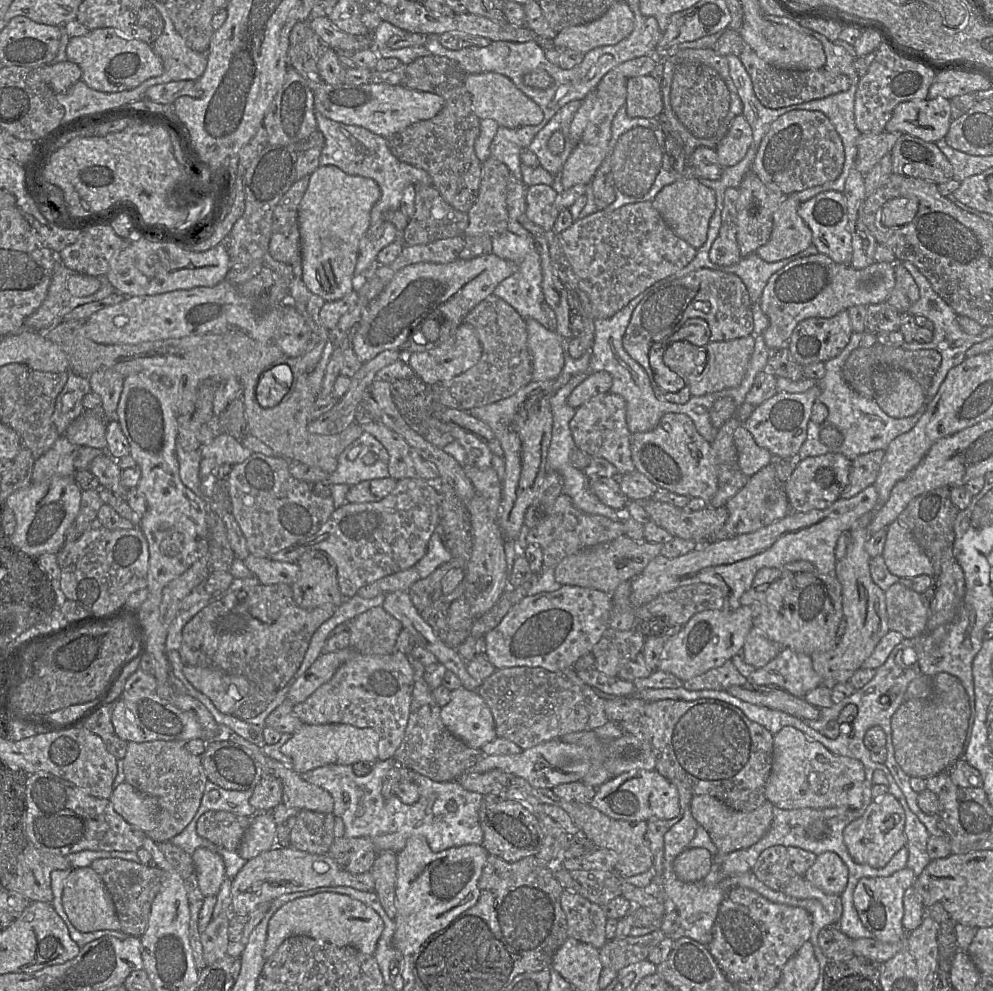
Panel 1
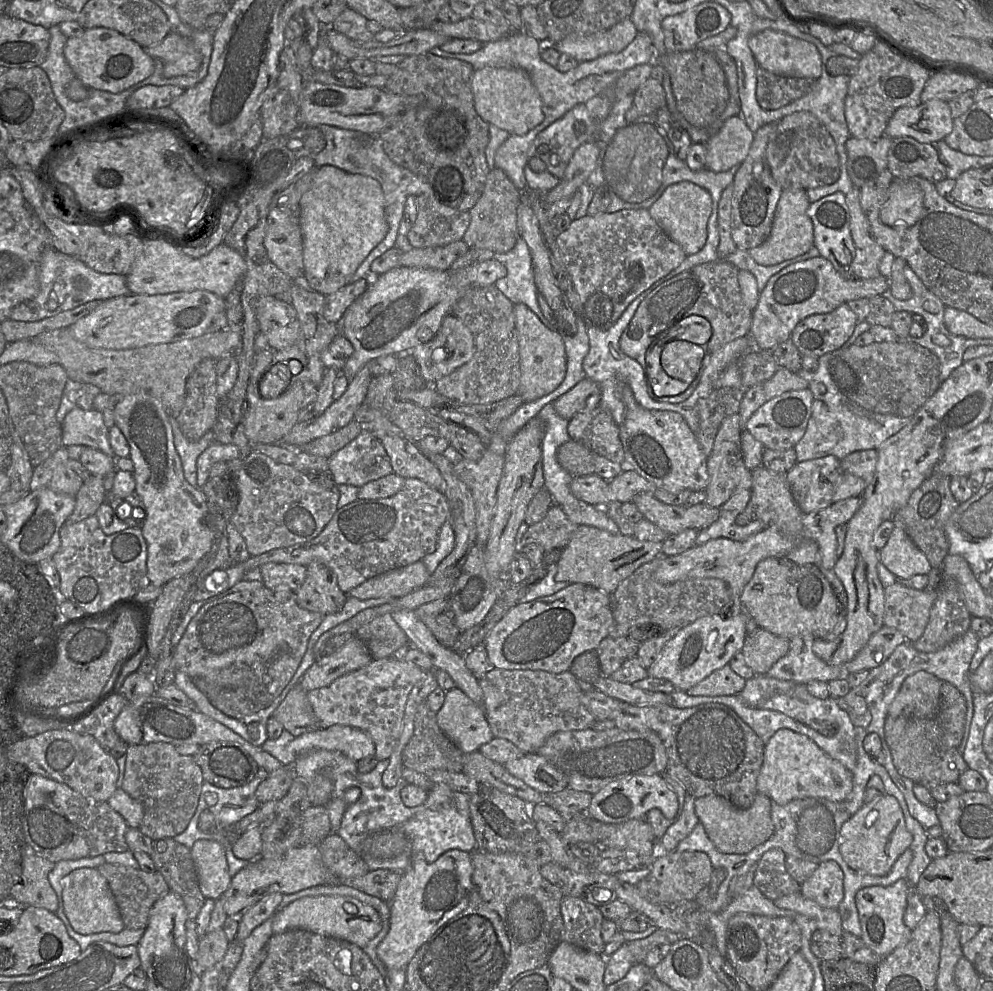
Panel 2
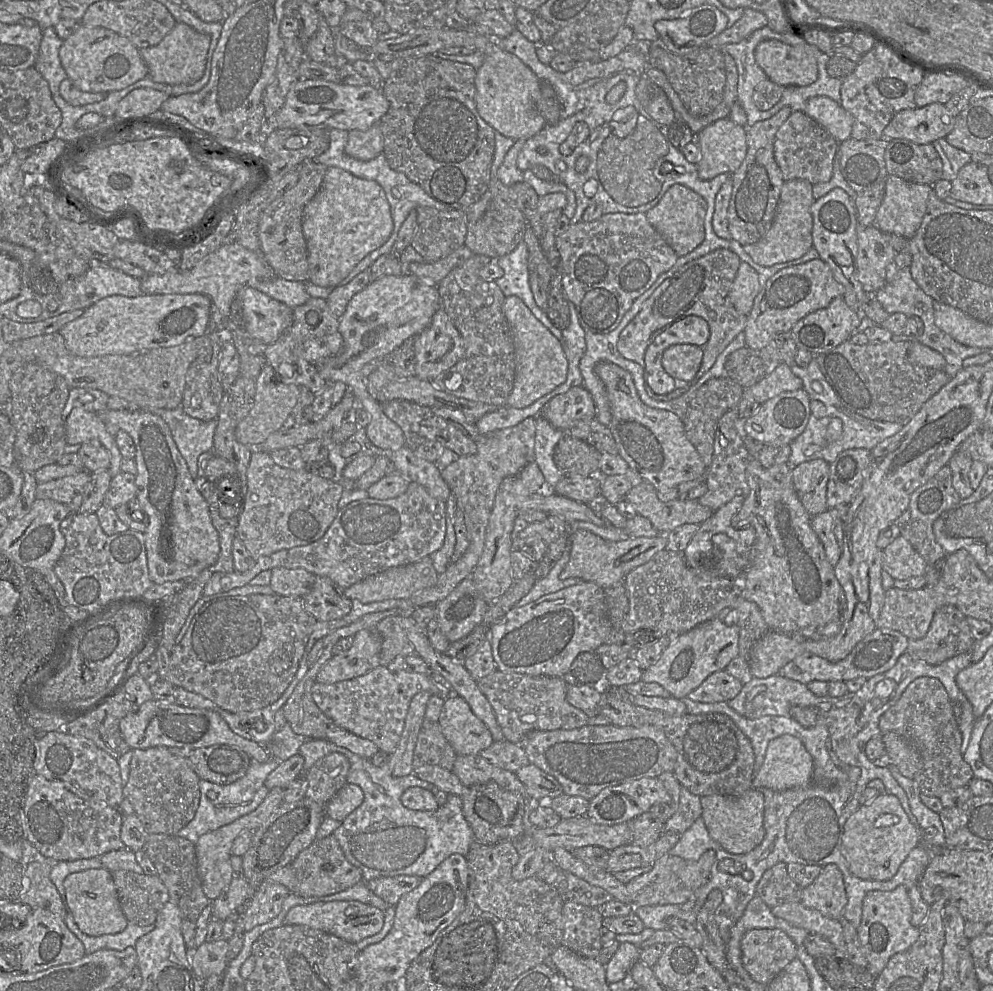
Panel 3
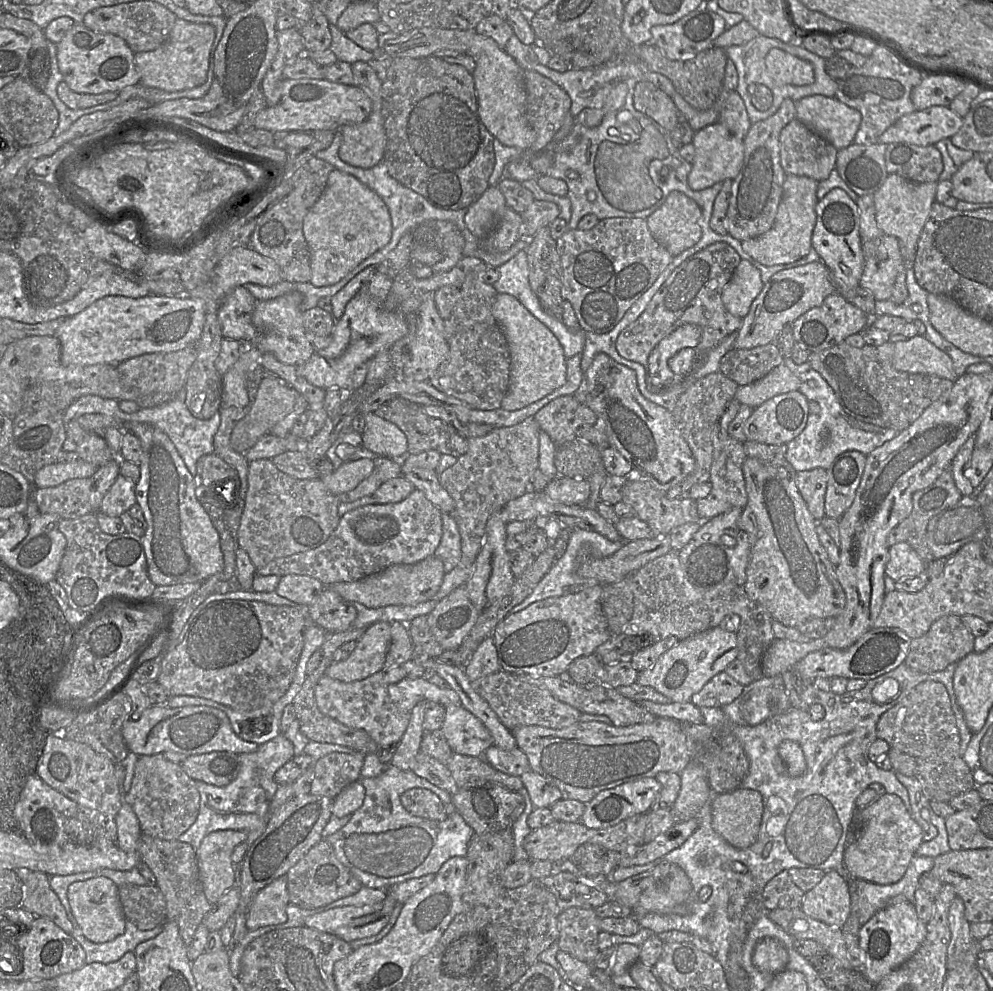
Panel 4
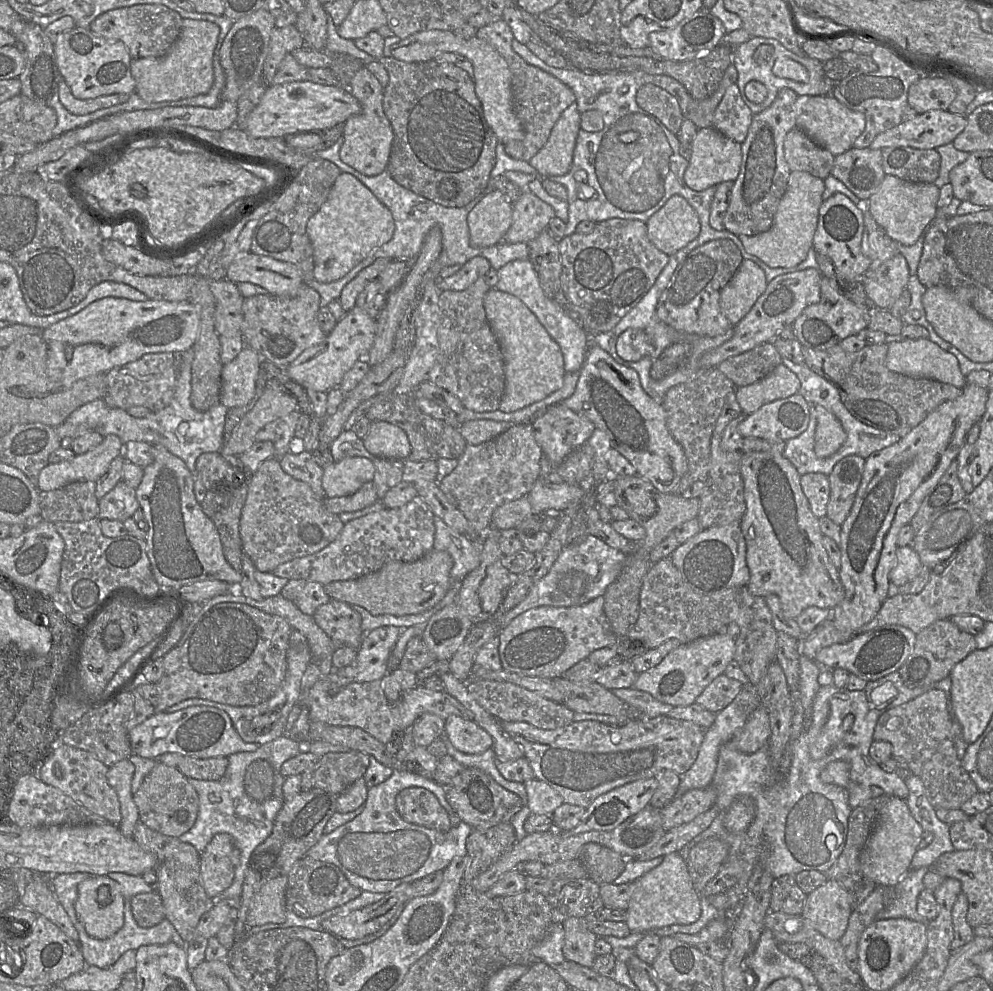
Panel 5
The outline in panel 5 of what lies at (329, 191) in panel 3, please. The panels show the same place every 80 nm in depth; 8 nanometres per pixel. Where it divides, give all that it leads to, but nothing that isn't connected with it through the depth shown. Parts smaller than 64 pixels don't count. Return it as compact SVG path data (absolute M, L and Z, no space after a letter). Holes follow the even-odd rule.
M341 173L326 201L308 220L306 231L314 258L313 278L321 283L339 280L371 252L387 243L395 229L391 212L357 178Z

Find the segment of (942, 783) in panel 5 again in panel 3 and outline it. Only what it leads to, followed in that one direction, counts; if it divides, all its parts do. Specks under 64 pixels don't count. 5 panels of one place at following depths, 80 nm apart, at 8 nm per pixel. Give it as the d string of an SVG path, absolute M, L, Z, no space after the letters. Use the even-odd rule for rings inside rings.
M922 676L912 681L900 699L880 717L879 728L883 734L895 732L903 736L919 750L922 768L913 779L923 794L940 797L949 790L968 786L974 778L961 753L962 733L952 701L938 678Z

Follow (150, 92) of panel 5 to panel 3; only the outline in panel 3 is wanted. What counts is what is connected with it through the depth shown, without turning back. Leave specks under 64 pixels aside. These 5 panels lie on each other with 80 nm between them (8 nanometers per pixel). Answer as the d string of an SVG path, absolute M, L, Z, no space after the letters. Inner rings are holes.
M176 22L157 45L139 49L139 53L154 82L170 85L193 84L204 75L210 41L209 35L198 32L185 23Z

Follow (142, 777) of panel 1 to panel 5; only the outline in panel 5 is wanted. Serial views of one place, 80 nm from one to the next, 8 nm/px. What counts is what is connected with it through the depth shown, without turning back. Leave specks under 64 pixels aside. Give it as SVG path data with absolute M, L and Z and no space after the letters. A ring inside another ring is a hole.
M156 761L138 791L133 794L133 800L139 811L139 820L150 829L163 835L176 837L189 831L198 816L199 797L187 777L177 767L170 767Z

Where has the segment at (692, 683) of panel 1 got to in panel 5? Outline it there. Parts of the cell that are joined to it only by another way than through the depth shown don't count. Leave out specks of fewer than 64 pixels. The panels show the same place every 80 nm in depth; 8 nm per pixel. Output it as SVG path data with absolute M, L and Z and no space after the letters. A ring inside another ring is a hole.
M722 674L704 689L695 703L716 714L730 705L743 687L739 681Z

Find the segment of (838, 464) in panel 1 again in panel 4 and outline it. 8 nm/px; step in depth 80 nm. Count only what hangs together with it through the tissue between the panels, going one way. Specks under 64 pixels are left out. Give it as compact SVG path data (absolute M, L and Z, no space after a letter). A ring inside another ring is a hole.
M823 468L799 471L796 473L798 490L807 504L808 510L816 521L825 516L825 495L828 473Z

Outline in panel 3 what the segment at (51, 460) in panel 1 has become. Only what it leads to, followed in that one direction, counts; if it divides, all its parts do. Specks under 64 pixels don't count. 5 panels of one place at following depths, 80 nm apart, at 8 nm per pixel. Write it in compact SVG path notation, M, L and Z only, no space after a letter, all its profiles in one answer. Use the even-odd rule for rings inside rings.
M81 470L75 475L39 483L35 492L36 499L54 500L68 506L71 513L77 513L90 479L90 473Z

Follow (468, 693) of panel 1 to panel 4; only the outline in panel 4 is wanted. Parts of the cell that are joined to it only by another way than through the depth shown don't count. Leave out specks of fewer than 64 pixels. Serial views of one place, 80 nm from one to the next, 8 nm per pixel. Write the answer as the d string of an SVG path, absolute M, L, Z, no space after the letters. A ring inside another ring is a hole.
M462 705L445 707L441 730L454 754L482 757L493 745L488 729Z

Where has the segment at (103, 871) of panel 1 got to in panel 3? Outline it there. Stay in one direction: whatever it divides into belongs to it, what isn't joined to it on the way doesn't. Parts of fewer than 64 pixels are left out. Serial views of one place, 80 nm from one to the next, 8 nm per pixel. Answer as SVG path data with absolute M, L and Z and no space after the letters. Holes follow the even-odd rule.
M127 870L111 872L121 909L128 922L154 925L163 906L170 900L167 887L158 875Z

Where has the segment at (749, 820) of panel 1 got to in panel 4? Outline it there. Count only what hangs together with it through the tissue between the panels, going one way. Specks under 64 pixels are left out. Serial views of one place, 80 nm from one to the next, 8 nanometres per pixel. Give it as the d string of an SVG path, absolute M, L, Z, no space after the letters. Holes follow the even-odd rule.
M739 787L732 792L712 796L711 811L713 830L732 847L746 849L757 841L764 811L763 797L758 791Z

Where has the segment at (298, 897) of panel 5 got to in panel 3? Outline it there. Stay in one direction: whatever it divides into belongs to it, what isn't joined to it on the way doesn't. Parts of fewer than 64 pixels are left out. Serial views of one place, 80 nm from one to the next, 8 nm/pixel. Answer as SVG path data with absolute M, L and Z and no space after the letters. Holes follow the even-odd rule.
M333 835L316 839L291 865L297 878L297 890L294 893L304 898L335 894L363 881L362 871L347 860Z

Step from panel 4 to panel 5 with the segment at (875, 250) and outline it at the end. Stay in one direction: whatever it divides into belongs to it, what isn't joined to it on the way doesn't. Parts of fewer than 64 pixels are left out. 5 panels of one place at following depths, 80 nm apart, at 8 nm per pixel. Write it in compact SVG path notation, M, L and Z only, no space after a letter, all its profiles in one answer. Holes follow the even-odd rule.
M897 253L876 270L868 269L862 282L869 302L877 309L889 310L907 288L909 277L907 261Z

